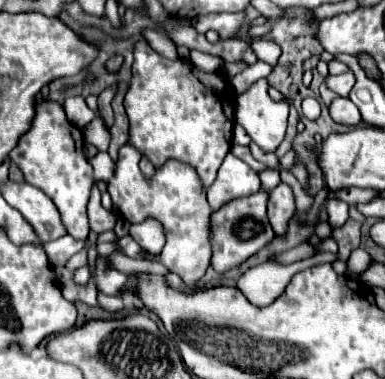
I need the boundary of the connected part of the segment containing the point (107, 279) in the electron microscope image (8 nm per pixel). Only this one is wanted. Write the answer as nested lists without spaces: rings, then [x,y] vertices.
[[[97,256],[95,258],[91,274],[93,274],[93,280],[97,284],[97,290],[103,292],[103,294],[121,298],[127,292],[125,284],[127,284],[129,276],[125,272],[119,272],[119,270],[111,268],[107,256]]]

